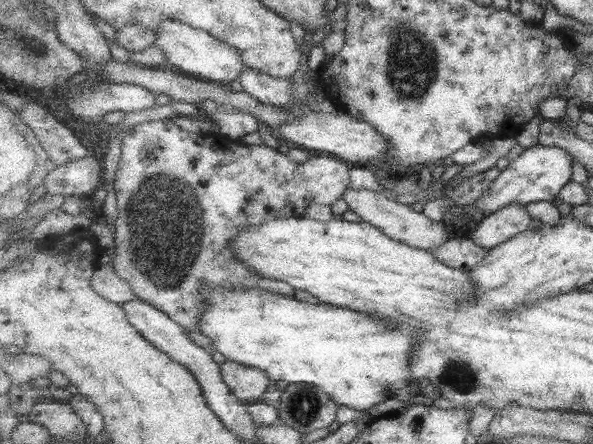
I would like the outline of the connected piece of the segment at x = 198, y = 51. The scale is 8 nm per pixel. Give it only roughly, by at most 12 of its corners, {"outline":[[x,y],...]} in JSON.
{"outline":[[163,19],[155,46],[183,75],[228,84],[246,64],[234,46]]}

